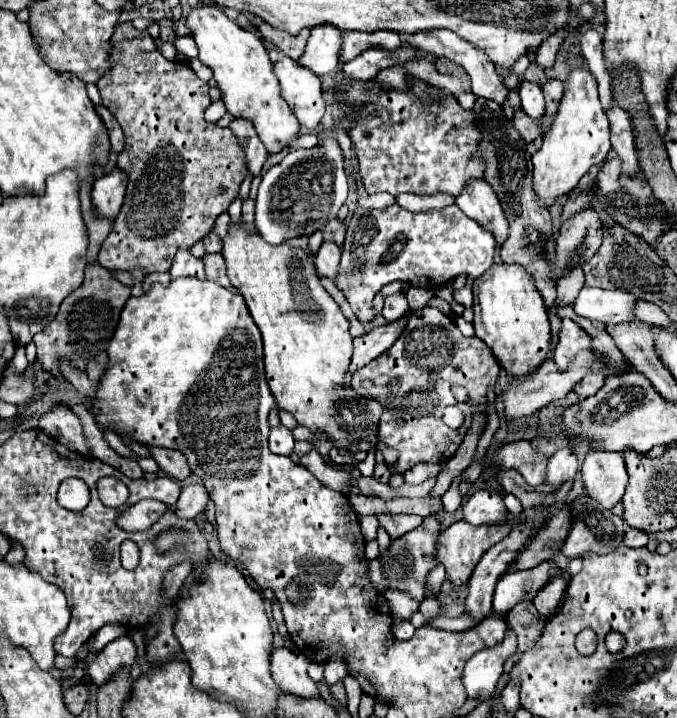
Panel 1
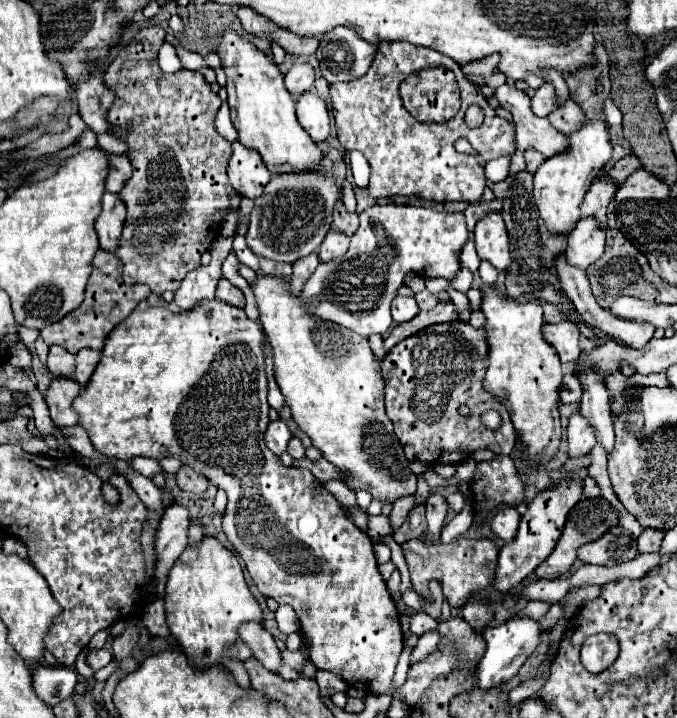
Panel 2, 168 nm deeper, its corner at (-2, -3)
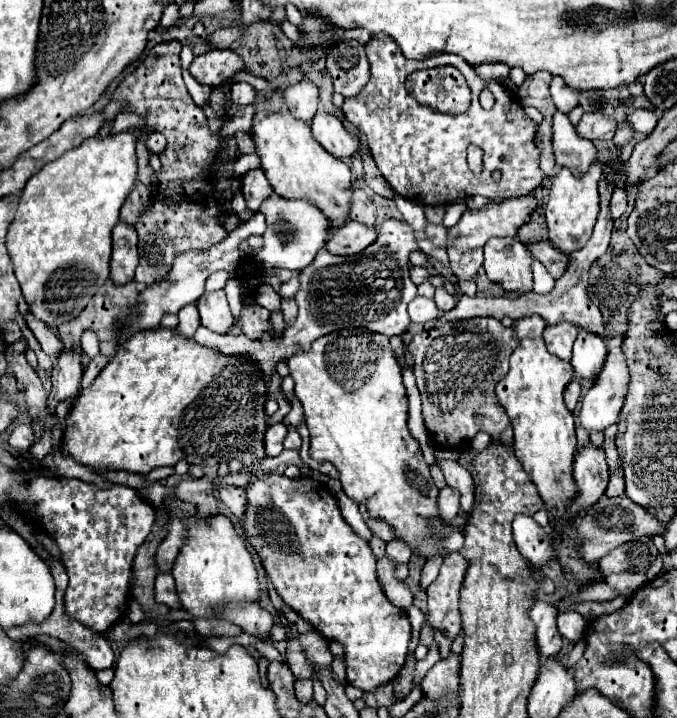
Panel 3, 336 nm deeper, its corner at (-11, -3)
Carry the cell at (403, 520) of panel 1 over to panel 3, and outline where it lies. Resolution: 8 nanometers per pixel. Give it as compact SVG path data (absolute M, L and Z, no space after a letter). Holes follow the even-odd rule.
M458 552L446 556L438 578L426 590L428 624L430 628L444 632L444 636L450 640L454 640L460 632L458 594L460 594L466 568L468 568L468 562Z

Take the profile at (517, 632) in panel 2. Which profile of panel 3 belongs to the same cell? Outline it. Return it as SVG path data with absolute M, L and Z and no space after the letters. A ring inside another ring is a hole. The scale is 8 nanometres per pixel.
M536 602L530 610L530 618L536 624L536 644L542 660L556 656L562 648L562 636L556 628L556 616L558 608L548 602Z

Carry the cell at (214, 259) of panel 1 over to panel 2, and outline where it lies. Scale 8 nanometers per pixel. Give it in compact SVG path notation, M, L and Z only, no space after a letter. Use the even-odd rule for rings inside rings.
M225 276L219 280L215 298L217 298L217 300L223 300L223 302L227 302L227 304L239 306L239 308L245 306L245 296L243 296L243 292L241 292L237 286L233 286Z

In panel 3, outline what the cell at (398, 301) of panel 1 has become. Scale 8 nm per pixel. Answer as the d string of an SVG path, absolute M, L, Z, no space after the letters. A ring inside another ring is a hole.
M416 296L408 304L408 314L410 314L410 320L416 322L416 324L430 324L432 320L436 320L440 316L434 300L432 298L422 298L422 296Z

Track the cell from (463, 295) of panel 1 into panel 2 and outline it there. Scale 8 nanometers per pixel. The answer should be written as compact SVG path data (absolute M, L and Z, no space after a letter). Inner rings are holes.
M461 268L461 270L457 272L457 276L451 280L451 286L453 286L455 290L467 294L467 290L471 288L471 278L473 278L473 274L471 274L467 268Z

